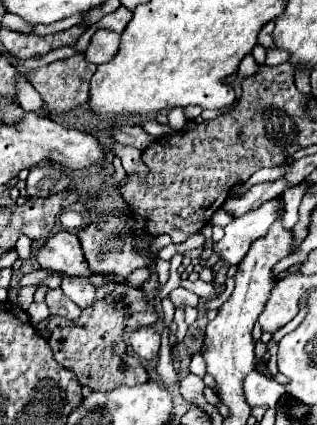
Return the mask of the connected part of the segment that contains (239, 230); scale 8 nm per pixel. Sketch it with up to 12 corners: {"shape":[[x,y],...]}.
{"shape":[[272,198],[234,218],[214,244],[222,260],[240,264],[252,242],[266,236],[284,212]]}

